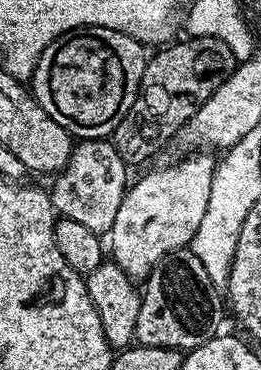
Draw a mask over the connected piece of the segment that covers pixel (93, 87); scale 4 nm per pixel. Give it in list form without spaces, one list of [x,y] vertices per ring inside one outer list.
[[[86,25],[62,33],[56,41],[51,41],[37,59],[29,88],[34,93],[39,106],[61,123],[65,131],[75,139],[107,139],[114,134],[115,128],[129,115],[133,103],[143,88],[143,76],[149,60],[149,53],[144,42],[109,27]]]

